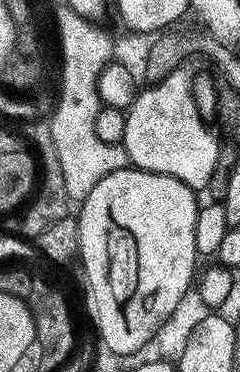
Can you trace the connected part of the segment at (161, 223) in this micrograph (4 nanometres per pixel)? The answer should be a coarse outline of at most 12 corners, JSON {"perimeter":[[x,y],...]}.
{"perimeter":[[127,167],[80,202],[101,344],[148,343],[195,280],[195,190]]}

